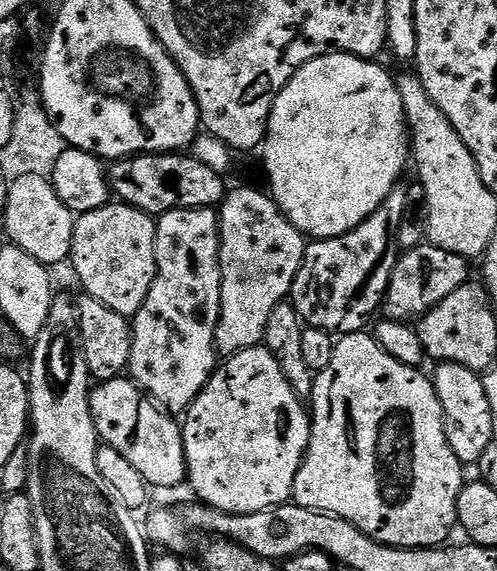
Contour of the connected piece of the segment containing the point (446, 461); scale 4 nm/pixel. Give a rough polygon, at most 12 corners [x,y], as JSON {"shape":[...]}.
{"shape":[[370,332],[309,398],[294,504],[442,546],[465,466],[434,380]]}

